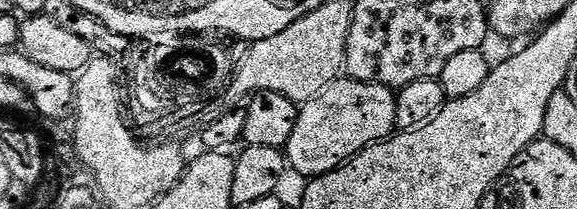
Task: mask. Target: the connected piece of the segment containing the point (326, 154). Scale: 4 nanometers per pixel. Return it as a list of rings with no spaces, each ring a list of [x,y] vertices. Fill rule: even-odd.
[[[340,76],[334,82],[330,82],[316,98],[310,98],[308,102],[299,106],[293,136],[289,136],[285,147],[288,167],[292,171],[296,170],[303,180],[319,178],[322,174],[333,172],[346,164],[366,146],[390,138],[395,129],[395,94],[390,86],[378,86],[375,82],[358,82],[356,78]]]

